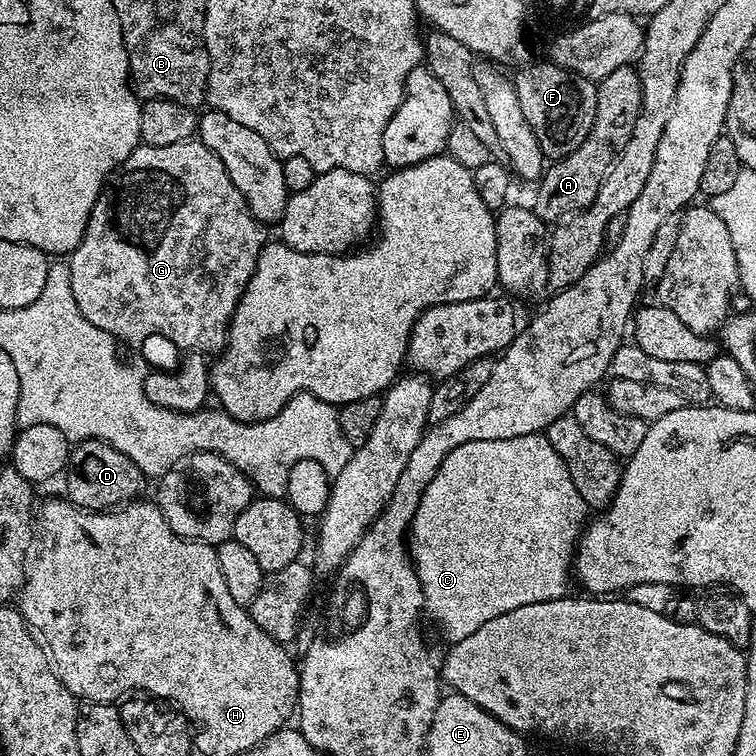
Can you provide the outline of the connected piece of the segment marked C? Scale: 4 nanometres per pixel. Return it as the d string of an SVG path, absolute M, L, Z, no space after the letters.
M535 432L518 438L466 442L450 450L438 466L438 474L426 486L410 529L412 563L420 579L427 615L436 619L448 642L455 642L470 638L478 626L486 626L498 614L569 595L568 576L570 580L576 542L589 516L587 502L578 494L566 462L558 458L558 450L550 446L547 435Z

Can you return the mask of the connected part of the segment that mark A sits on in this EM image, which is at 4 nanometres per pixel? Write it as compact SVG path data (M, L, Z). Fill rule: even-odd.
M635 67L619 68L614 70L614 74L606 74L606 78L598 81L594 126L590 126L586 142L582 142L578 150L553 159L538 181L540 189L536 192L534 211L540 220L560 222L592 205L613 162L626 146L626 142L630 142L630 134L634 130L641 104L642 82Z

